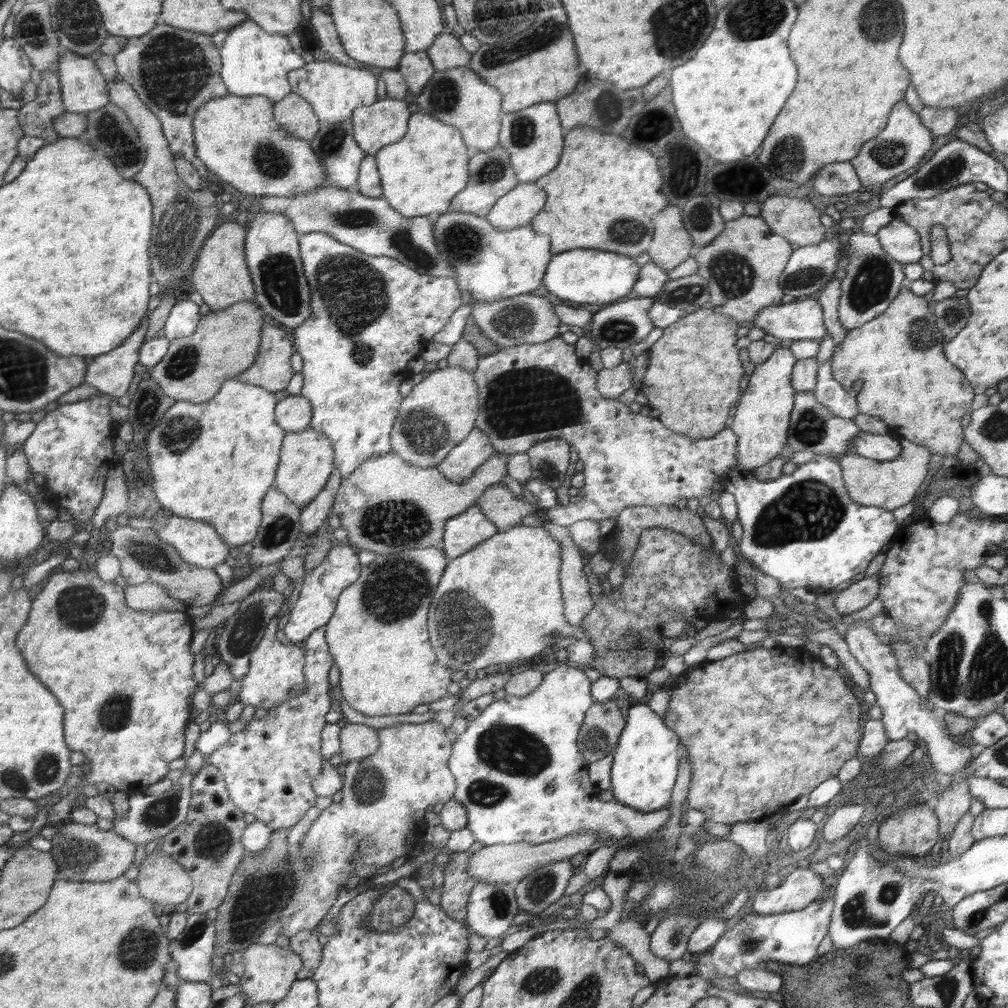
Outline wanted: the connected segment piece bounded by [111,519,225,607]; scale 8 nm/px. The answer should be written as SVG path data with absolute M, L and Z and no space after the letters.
M124 519L122 526L111 533L111 540L111 553L122 562L123 575L130 585L148 581L163 584L174 598L179 598L192 607L213 604L225 592L223 578L216 569L205 569L186 563L178 549L164 543L154 529L138 529L127 524Z

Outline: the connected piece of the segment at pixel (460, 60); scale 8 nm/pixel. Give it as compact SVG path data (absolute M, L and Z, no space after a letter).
M450 31L440 34L436 38L435 44L425 51L430 55L435 71L466 66L473 55L461 45L460 40Z

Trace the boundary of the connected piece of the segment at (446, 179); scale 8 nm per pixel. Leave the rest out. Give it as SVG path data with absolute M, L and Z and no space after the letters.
M421 111L412 113L407 136L399 142L384 147L374 155L377 171L381 176L381 196L404 217L427 216L431 223L439 219L439 215L448 212L450 200L458 196L470 181L470 158L472 151L462 141L460 131L447 123L440 122L430 114Z

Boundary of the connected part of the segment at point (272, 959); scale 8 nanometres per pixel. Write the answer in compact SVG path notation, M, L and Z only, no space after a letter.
M275 942L269 945L251 943L243 951L243 959L244 972L240 977L240 984L223 986L220 990L214 992L213 999L217 1007L236 994L247 995L251 1005L266 1002L275 1004L290 993L292 985L298 980L300 966L303 966L303 960L300 960L299 955L292 949L280 947Z

